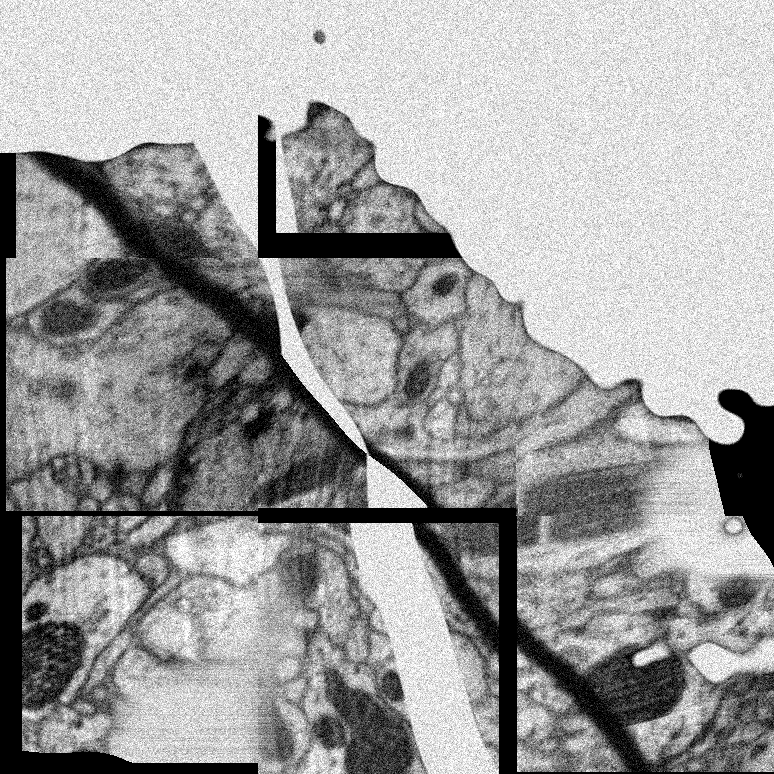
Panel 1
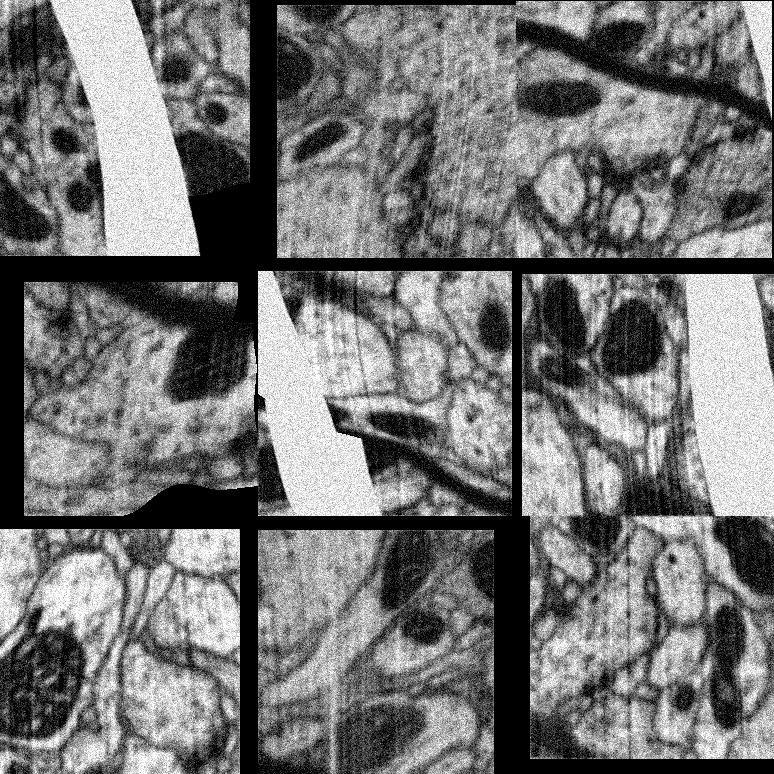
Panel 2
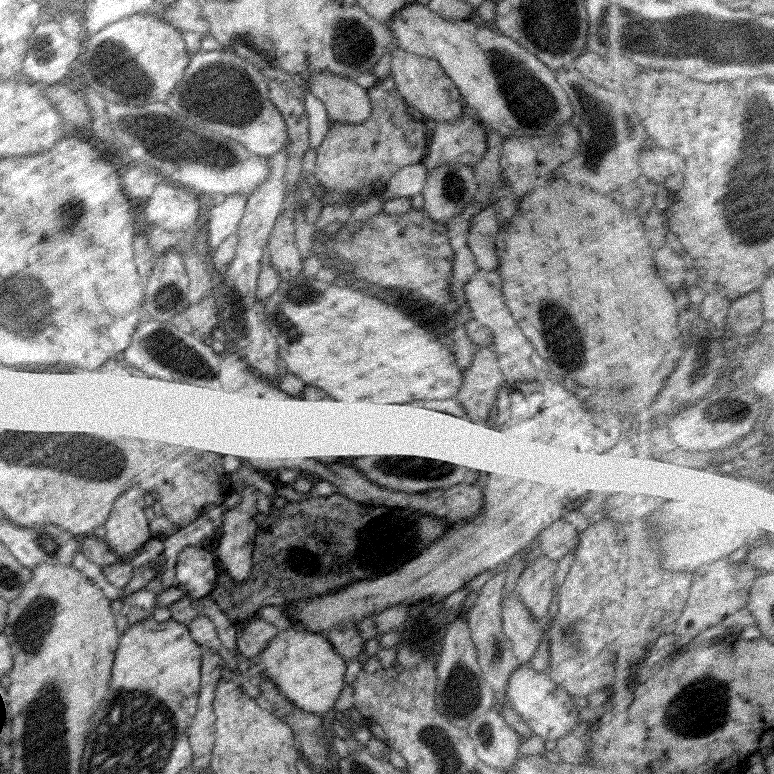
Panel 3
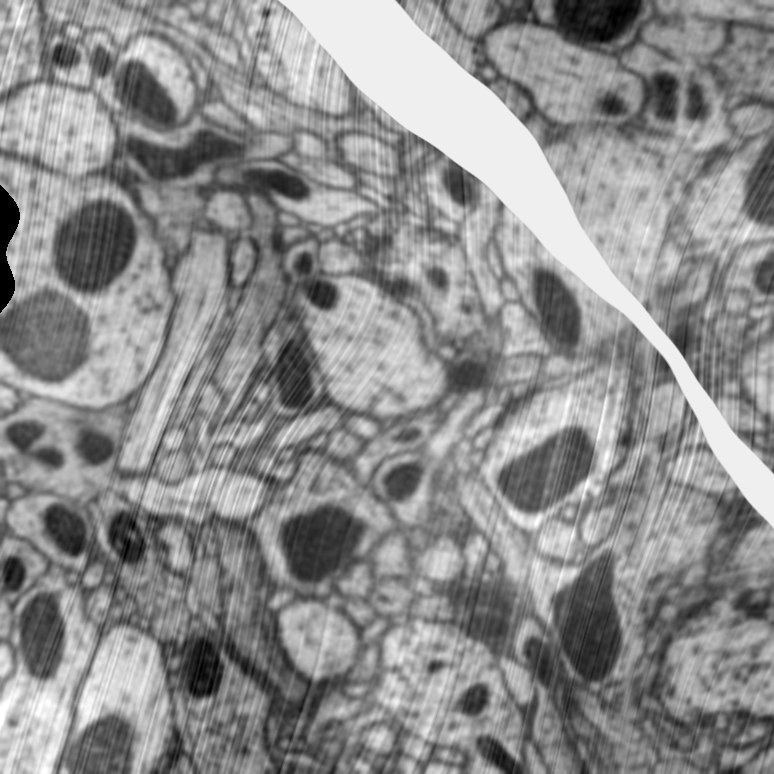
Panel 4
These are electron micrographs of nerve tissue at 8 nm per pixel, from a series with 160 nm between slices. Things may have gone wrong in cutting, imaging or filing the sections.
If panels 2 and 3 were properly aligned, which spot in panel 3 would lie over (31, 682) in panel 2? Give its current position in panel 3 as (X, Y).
(132, 736)

